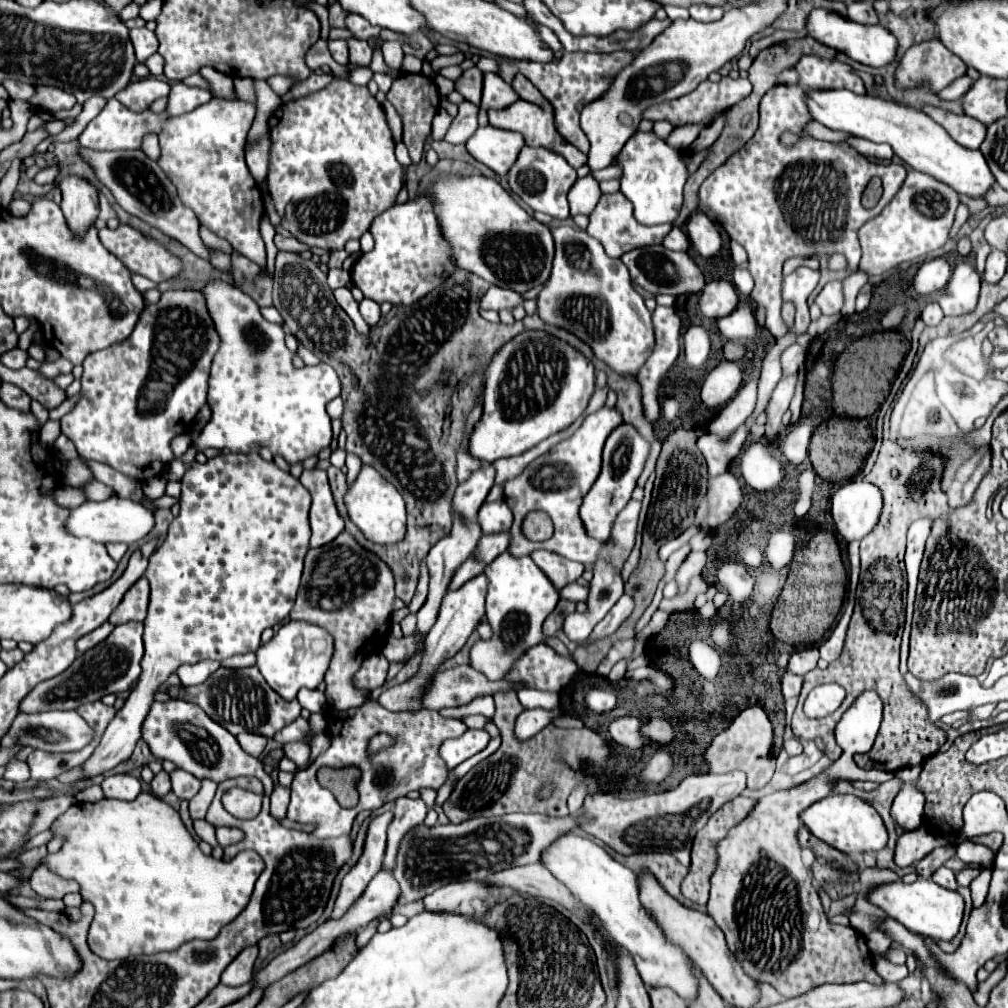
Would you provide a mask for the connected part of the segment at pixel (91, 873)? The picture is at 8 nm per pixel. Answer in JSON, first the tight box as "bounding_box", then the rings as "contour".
{"bounding_box":[45,793,263,959],"contour":[[[141,793],[133,801],[103,799],[97,803],[75,803],[51,829],[55,835],[65,837],[65,845],[55,855],[47,855],[45,863],[57,875],[73,877],[81,885],[83,901],[93,903],[95,917],[89,929],[89,947],[103,959],[175,951],[193,939],[215,939],[221,927],[245,909],[259,871],[263,871],[263,859],[255,851],[241,851],[231,861],[217,861],[213,855],[205,855],[185,829],[179,813],[151,793]]]}

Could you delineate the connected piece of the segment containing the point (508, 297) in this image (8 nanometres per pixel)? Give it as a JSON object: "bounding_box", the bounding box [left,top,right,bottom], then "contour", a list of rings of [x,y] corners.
{"bounding_box":[481,287,525,311],"contour":[[[491,287],[483,299],[481,299],[481,309],[493,309],[493,311],[501,311],[501,309],[509,309],[513,311],[517,305],[523,305],[525,299],[523,295],[511,291],[511,289],[499,289],[499,287]]]}

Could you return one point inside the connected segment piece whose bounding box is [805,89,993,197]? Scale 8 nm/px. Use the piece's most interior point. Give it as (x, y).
(915, 137)

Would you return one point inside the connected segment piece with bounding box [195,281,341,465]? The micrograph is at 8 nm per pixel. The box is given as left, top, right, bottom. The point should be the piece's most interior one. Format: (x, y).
(270, 403)

